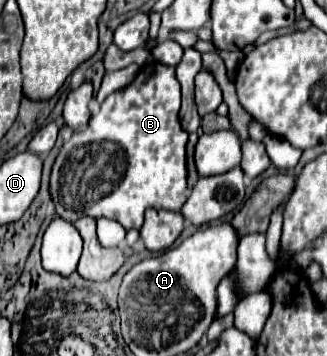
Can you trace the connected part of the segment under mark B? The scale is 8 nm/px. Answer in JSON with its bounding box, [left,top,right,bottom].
[51,63,189,229]

